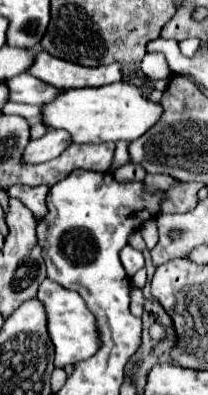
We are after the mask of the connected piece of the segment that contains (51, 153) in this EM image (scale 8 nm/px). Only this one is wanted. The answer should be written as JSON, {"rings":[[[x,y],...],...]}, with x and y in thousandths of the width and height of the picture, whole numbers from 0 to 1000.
{"rings":[[[240,327],[212,347],[135,362],[106,403],[144,418],[221,413],[221,408],[269,403],[337,362],[346,362],[337,347],[317,347],[317,337],[298,337],[298,327]]]}

